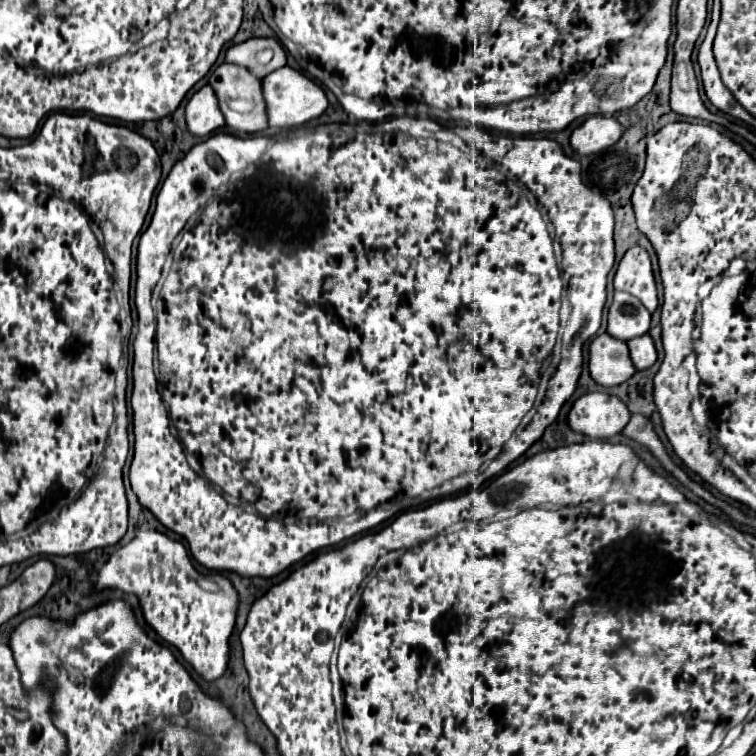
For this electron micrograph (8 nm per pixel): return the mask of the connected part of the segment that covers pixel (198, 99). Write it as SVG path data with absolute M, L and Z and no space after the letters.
M210 85L196 91L186 103L186 127L196 137L206 137L224 125L224 117L218 109L218 99Z

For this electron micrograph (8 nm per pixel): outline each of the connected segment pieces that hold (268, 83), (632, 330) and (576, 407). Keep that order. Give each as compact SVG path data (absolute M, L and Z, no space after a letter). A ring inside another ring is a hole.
M288 65L282 69L276 69L274 73L270 73L268 77L262 79L262 95L266 101L268 125L278 127L278 129L300 127L306 121L320 117L328 107L328 99L326 99L324 91L312 79L308 79L306 75L302 75L300 71L288 67Z
M614 293L614 301L608 309L608 333L616 339L630 341L644 335L650 329L648 309L628 293Z
M586 393L578 397L568 413L570 429L590 439L610 439L620 433L628 421L628 407L606 393Z

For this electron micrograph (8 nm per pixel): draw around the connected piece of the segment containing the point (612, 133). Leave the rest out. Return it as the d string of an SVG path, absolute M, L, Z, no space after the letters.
M592 115L580 127L572 131L570 145L580 155L592 155L606 147L612 147L622 135L622 127L614 117Z

